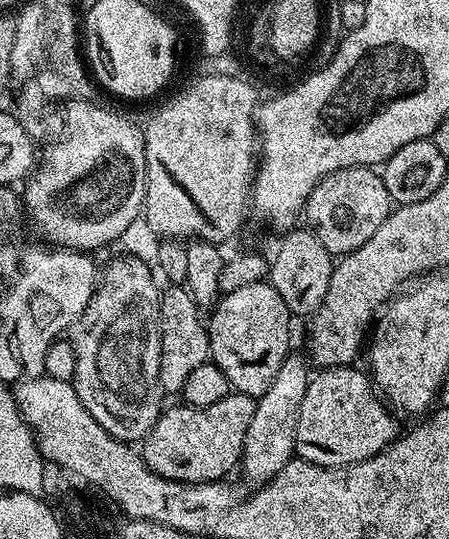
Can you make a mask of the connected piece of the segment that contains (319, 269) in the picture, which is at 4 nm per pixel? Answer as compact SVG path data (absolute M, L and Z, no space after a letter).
M293 228L281 238L283 240L268 269L268 281L283 298L291 316L306 319L322 307L324 294L327 293L331 281L334 259L330 251L324 249L324 245L315 237L313 231L300 228Z

